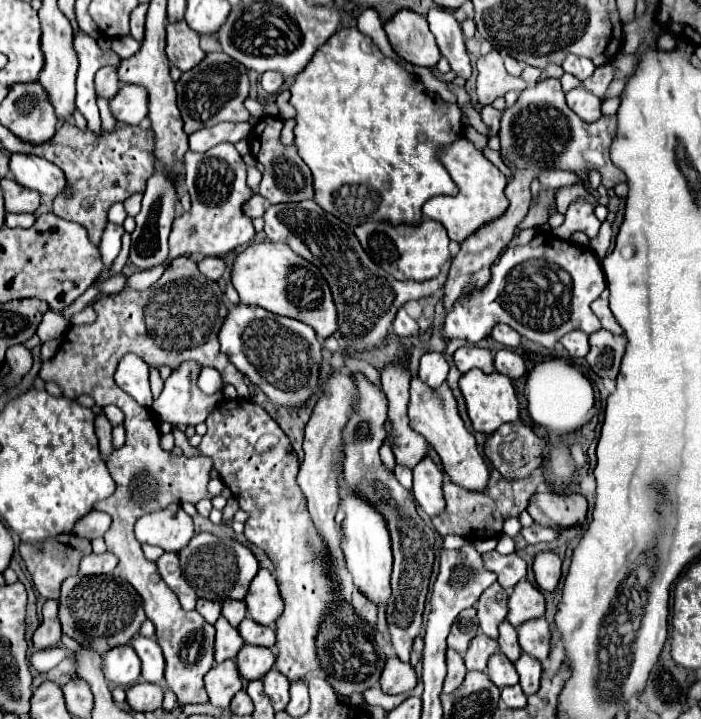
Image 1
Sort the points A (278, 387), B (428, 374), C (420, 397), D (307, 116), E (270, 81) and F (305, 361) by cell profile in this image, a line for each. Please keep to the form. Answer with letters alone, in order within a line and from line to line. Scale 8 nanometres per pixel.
A F
B
C
D
E

